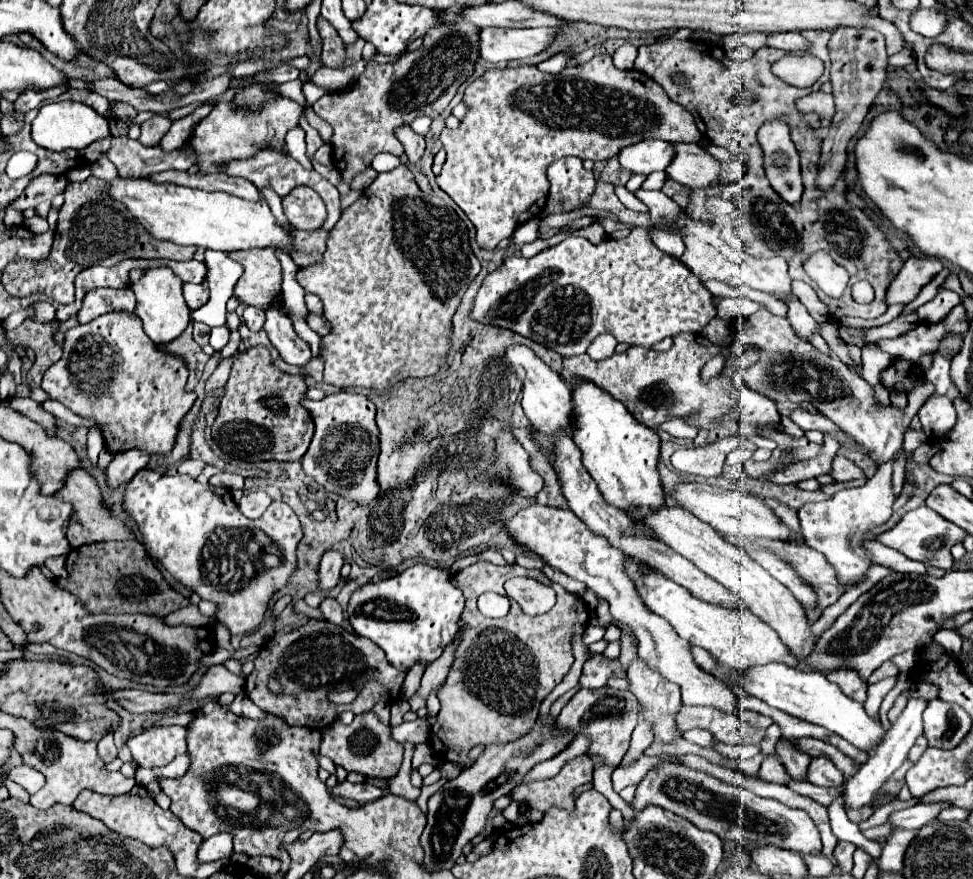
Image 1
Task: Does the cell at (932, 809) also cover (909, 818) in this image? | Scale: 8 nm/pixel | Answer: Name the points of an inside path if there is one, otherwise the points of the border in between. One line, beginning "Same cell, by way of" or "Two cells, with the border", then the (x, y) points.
Same cell, by way of (912, 821)

